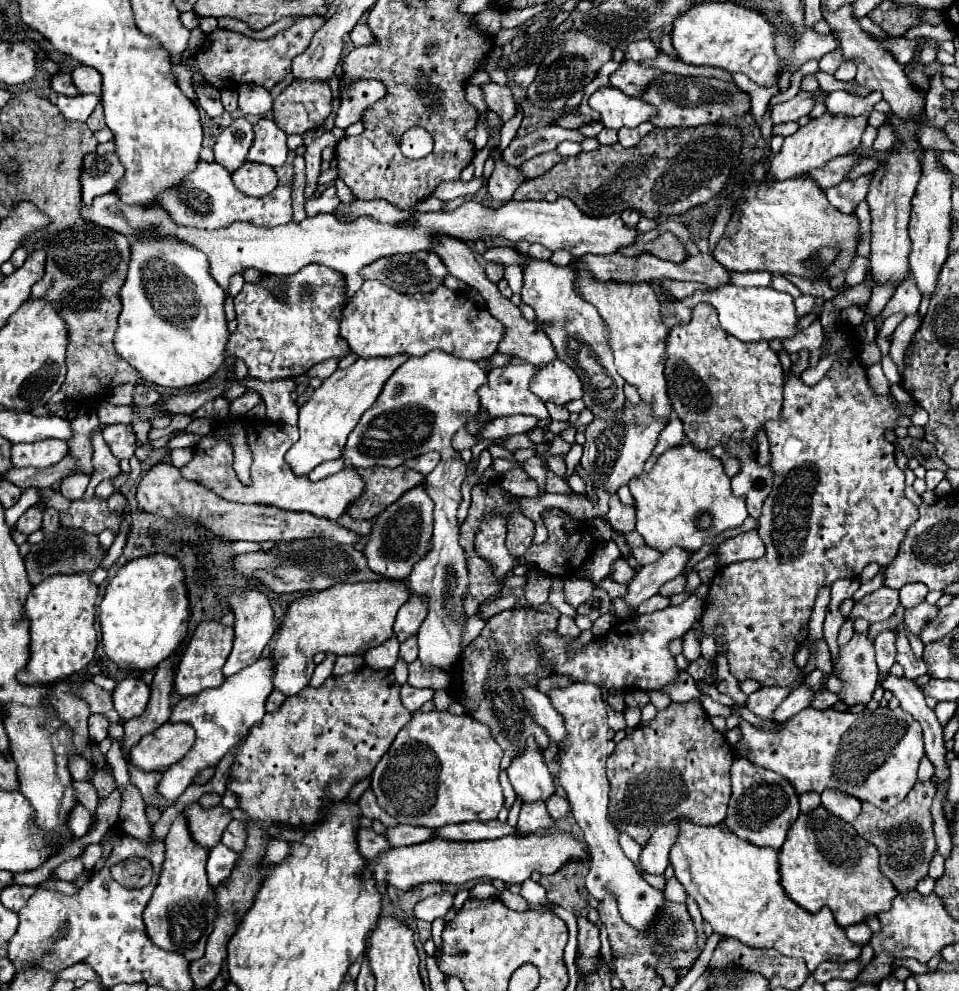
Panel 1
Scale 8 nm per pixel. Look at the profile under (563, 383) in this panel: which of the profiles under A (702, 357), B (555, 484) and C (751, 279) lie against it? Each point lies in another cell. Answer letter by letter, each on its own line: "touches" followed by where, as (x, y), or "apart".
A: apart
B: apart
C: apart

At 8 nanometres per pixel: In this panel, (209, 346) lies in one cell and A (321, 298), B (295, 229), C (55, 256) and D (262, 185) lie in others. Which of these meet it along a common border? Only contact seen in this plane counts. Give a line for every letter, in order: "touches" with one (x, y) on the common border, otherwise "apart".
A: touches (227, 343)
B: touches (200, 251)
C: touches (120, 314)
D: apart

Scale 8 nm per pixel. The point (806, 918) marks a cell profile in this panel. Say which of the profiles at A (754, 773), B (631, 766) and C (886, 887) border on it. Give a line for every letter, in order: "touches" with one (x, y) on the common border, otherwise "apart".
A: touches (746, 839)
B: touches (696, 824)
C: touches (800, 905)

